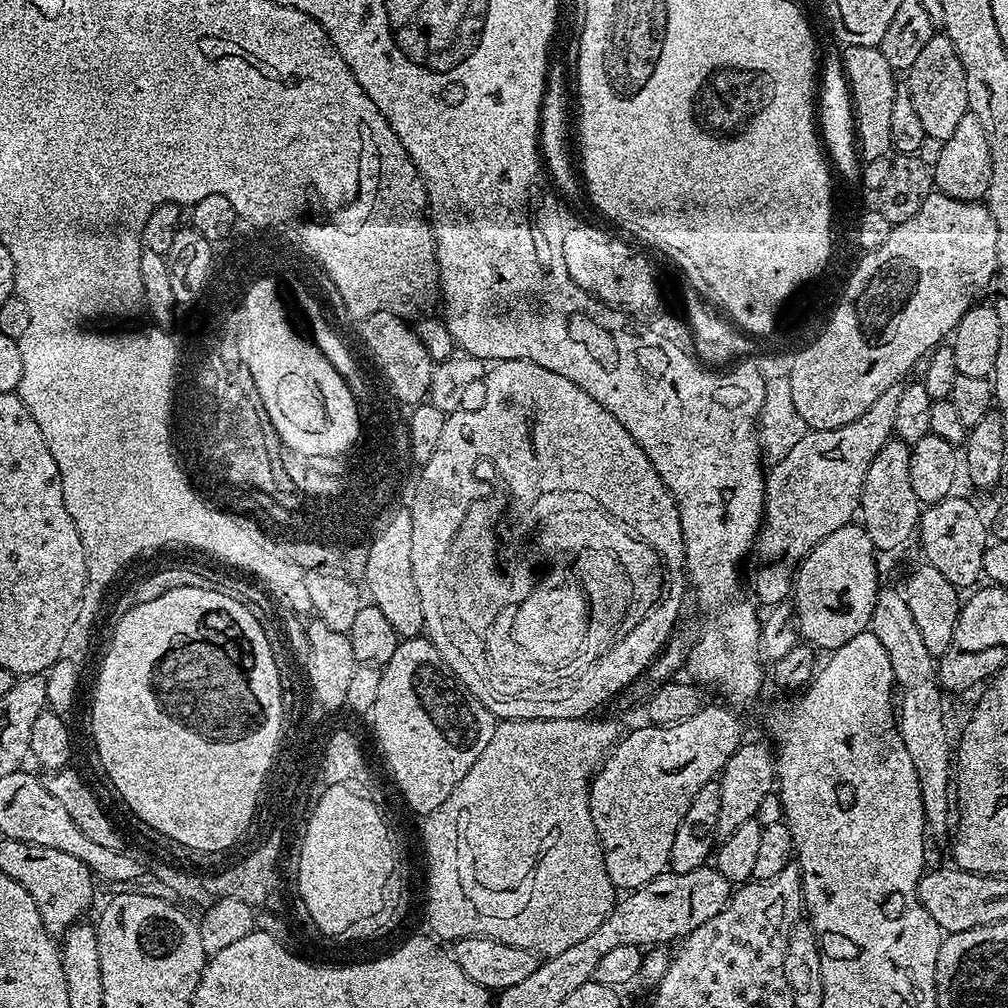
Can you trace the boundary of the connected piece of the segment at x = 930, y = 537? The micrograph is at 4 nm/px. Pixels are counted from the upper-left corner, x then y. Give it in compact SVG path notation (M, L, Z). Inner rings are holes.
M953 494L939 504L923 509L918 529L918 544L924 547L927 563L946 582L956 589L972 590L981 583L984 576L984 555L990 547L990 528L984 525L980 512L968 500L963 500L959 494Z

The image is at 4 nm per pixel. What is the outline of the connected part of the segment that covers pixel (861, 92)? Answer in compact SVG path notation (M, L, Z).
M847 46L843 49L842 57L844 73L852 96L852 108L855 112L855 139L858 141L859 155L865 161L885 159L893 151L890 113L894 107L898 87L898 81L895 80L897 77L890 62L882 58L879 47Z

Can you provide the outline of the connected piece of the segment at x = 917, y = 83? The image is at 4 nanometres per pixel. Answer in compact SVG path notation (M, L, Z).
M942 32L932 36L914 66L909 69L906 79L906 86L926 134L942 141L948 140L958 127L958 122L962 122L969 111L962 62L958 62L958 54L948 36Z

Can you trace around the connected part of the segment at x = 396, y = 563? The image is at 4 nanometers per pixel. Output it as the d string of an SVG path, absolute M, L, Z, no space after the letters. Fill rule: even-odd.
M411 511L391 513L387 517L387 523L372 538L370 546L370 558L367 559L368 573L362 581L363 587L370 595L371 603L382 610L382 614L394 626L397 637L416 638L424 632L424 615L422 614L422 597L418 594L418 586L414 586L414 566L410 566L410 534L412 533Z

